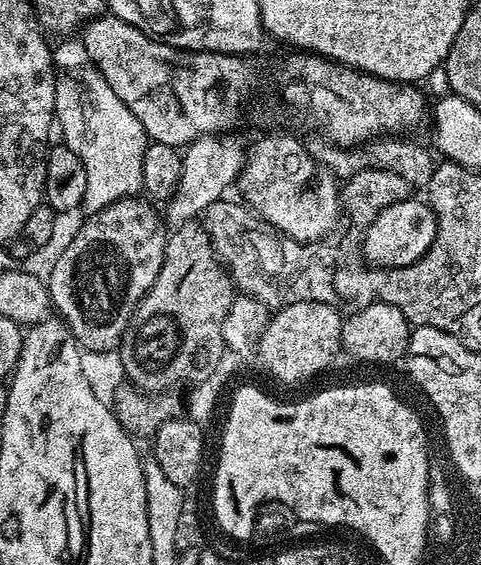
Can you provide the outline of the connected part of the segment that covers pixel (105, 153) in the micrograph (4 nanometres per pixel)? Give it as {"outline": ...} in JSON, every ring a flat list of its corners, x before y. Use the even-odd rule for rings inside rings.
{"outline":[[64,40,52,51,56,67,55,121,60,126,63,145,69,146,82,160,86,170,86,192,82,199,85,215,97,214,119,198,131,198,143,191,142,156,149,144,148,133,138,124,138,116,114,96,102,72,90,60,83,41]]}

